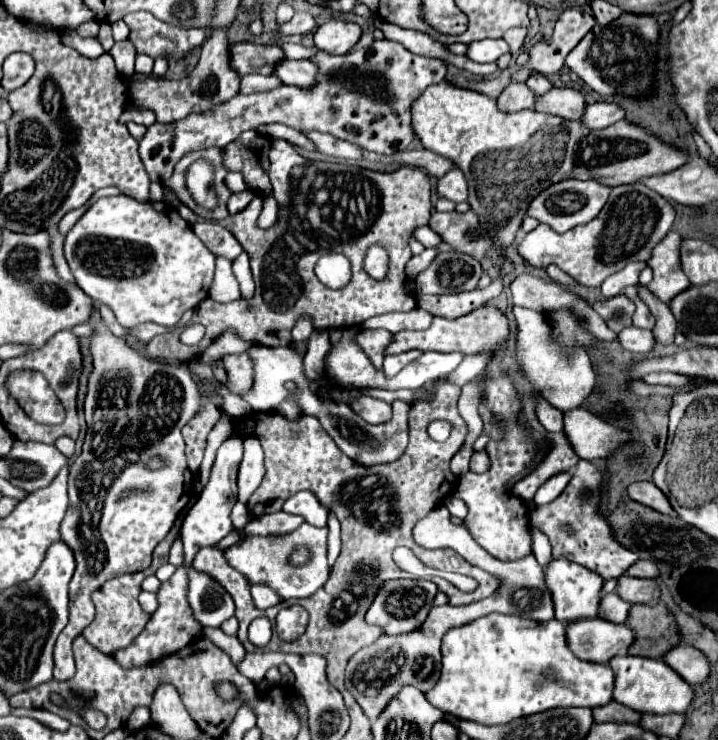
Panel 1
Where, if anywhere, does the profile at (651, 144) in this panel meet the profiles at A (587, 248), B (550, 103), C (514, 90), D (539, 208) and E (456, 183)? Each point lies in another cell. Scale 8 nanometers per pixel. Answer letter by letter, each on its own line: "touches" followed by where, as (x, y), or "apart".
A: touches (625, 184)
B: touches (556, 115)
C: touches (510, 111)
D: touches (564, 179)
E: touches (466, 181)

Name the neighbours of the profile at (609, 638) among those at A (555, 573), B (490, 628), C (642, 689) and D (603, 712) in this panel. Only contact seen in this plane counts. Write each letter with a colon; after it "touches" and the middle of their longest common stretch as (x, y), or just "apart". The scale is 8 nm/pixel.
A: touches (582, 619)
B: touches (576, 655)
C: touches (616, 656)
D: apart

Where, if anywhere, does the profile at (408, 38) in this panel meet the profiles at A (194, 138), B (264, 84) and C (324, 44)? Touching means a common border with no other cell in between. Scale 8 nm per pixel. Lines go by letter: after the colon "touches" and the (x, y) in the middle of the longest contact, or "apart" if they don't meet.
A: touches (416, 53)
B: apart
C: apart

